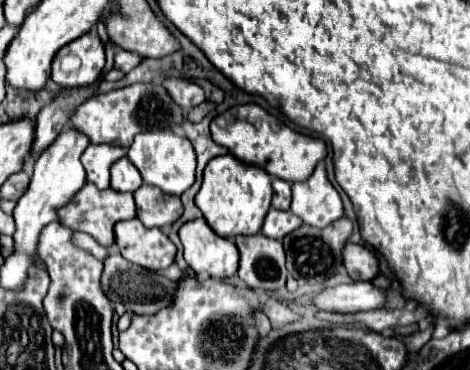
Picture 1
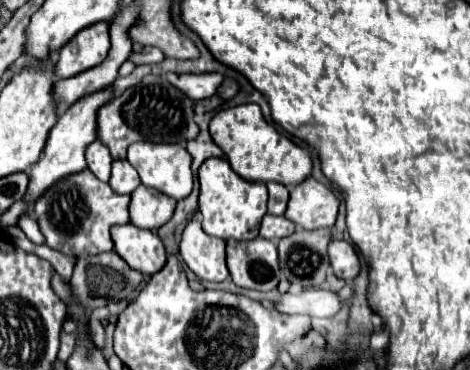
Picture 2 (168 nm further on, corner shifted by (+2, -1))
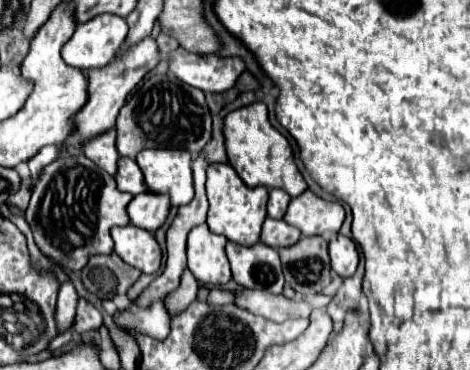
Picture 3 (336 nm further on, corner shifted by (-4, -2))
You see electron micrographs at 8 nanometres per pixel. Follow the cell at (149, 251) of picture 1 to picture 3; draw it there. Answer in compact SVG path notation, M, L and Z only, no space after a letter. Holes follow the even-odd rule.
M134 225L112 227L114 251L122 261L140 269L142 273L156 273L162 263L162 251L152 233L138 229Z

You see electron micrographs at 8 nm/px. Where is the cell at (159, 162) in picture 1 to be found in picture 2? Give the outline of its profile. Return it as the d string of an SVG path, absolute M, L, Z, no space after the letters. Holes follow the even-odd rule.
M134 142L128 148L128 162L136 168L140 174L140 180L144 186L160 190L162 194L168 194L170 198L182 200L192 192L192 156L188 150L180 144L156 144L156 142Z

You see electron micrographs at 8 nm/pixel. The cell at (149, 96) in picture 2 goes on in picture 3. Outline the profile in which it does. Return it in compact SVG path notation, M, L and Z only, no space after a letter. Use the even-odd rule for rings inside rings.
M150 75L144 85L126 101L120 109L116 129L116 149L122 157L136 157L142 149L182 149L198 155L210 141L212 131L210 109L204 101L204 93L190 87L170 75Z

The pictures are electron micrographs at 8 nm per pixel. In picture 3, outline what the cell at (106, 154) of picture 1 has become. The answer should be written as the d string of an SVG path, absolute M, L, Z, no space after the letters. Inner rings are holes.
M108 129L106 133L88 139L88 143L82 145L82 153L98 163L98 167L106 169L110 175L116 173L116 163L118 163L118 151L116 151L116 129Z

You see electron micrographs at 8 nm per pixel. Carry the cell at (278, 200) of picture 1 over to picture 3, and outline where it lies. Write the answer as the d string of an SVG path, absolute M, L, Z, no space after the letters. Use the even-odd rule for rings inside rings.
M274 189L270 191L270 199L268 199L268 217L272 219L282 219L286 209L290 203L290 195L286 195L286 191L282 189Z

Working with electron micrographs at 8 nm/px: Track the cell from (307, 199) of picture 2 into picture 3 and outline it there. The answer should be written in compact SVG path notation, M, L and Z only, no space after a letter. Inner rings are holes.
M308 189L290 201L284 221L298 227L302 235L330 237L342 227L344 207L336 201L324 201Z

